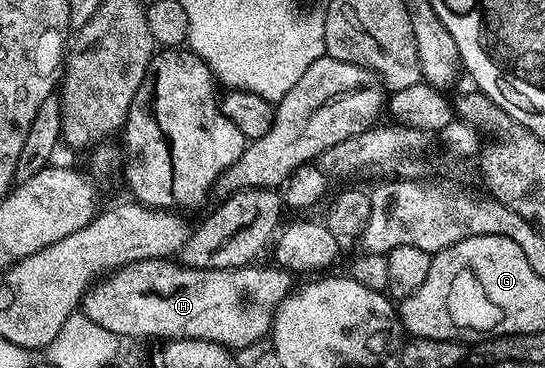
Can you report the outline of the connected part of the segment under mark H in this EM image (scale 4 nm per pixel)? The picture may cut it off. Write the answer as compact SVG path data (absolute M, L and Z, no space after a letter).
M170 258L142 259L92 286L83 296L81 311L120 337L204 339L228 349L242 349L258 344L270 332L275 310L293 290L292 272L278 265L259 266L193 271Z

